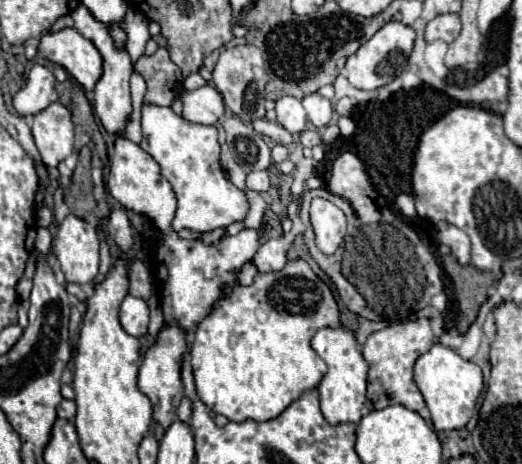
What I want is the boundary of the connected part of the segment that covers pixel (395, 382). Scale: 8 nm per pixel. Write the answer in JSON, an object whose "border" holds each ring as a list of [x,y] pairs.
{"border":[[[417,318],[401,324],[387,326],[383,330],[373,332],[363,344],[363,358],[369,364],[367,372],[367,408],[381,410],[391,404],[401,404],[409,410],[419,412],[425,408],[425,400],[413,382],[413,366],[415,360],[427,352],[435,344],[435,334],[427,318]]]}

